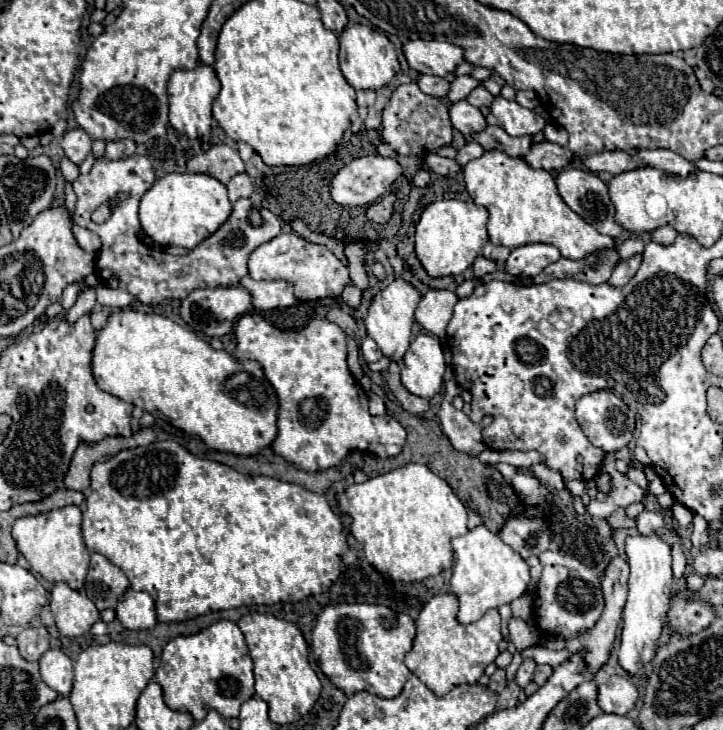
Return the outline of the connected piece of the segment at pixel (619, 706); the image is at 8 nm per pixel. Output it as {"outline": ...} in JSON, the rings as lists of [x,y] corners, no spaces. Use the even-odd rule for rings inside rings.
{"outline":[[[609,676],[597,688],[597,704],[607,714],[627,714],[635,706],[637,696],[637,688],[623,676]]]}

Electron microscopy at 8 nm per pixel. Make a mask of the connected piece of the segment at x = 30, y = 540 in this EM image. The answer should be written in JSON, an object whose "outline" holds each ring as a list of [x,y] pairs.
{"outline":[[[63,506],[39,516],[19,518],[13,524],[13,540],[19,550],[31,564],[31,568],[41,574],[47,582],[65,582],[75,590],[83,590],[85,576],[89,570],[89,556],[83,536],[81,536],[81,510],[79,506]]]}

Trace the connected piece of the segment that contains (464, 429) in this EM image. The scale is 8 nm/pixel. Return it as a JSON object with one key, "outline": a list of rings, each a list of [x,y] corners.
{"outline":[[[443,398],[441,410],[439,410],[439,420],[443,426],[443,432],[447,434],[449,442],[453,448],[457,448],[459,452],[465,454],[479,454],[481,450],[485,450],[485,444],[481,440],[481,429],[475,422],[471,422],[471,418],[461,412],[455,410],[451,404],[451,398]]]}

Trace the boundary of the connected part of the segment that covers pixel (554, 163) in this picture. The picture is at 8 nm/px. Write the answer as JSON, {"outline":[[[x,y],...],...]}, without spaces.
{"outline":[[[539,142],[539,144],[531,144],[529,152],[523,156],[523,160],[531,166],[531,168],[543,168],[543,170],[557,170],[563,168],[571,162],[571,152],[559,144],[553,142]]]}

